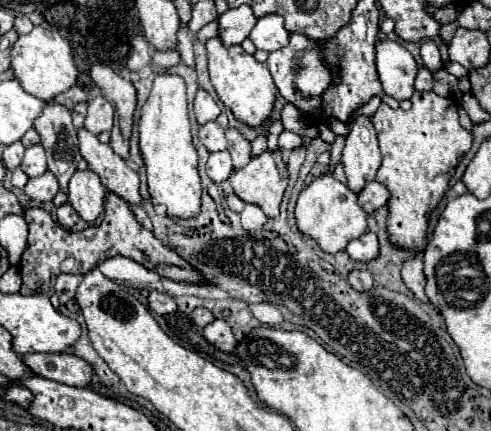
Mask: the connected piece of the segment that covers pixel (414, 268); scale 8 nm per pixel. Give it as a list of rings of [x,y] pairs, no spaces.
[[[413,257],[409,261],[405,261],[403,269],[401,269],[401,275],[403,275],[403,281],[405,285],[413,291],[415,299],[423,301],[423,303],[429,303],[427,295],[425,295],[425,273],[423,273],[423,261],[419,257]]]

